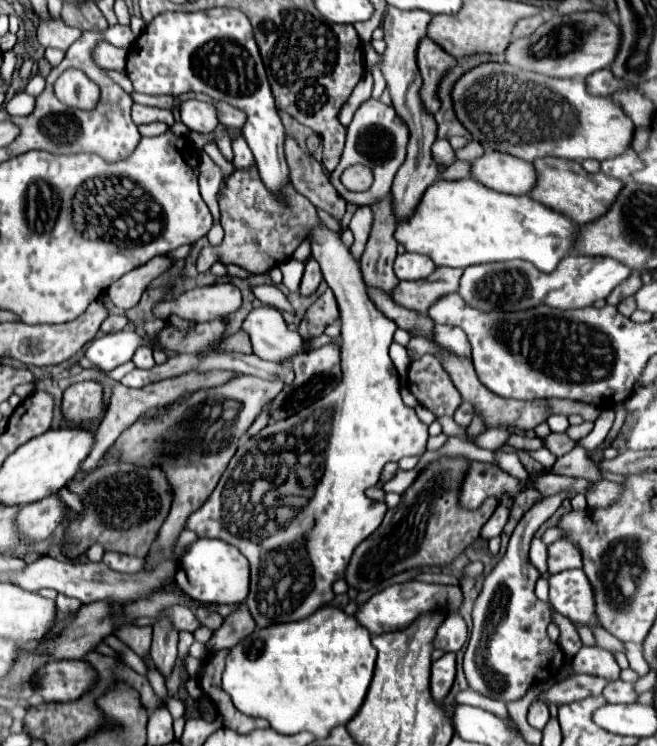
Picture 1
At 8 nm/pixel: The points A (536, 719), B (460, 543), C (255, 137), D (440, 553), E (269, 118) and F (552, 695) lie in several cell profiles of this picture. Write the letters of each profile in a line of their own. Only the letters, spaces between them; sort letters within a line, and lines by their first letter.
A
B D
C E
F

